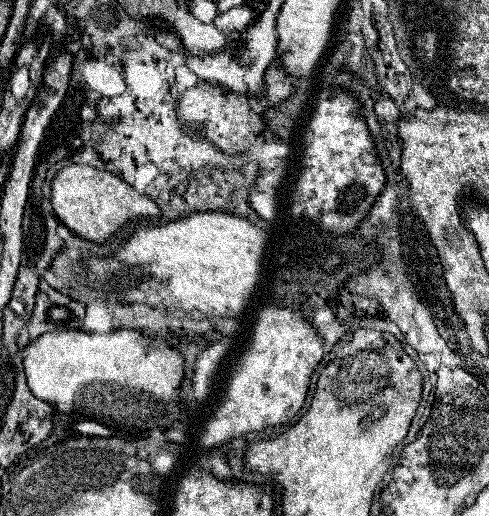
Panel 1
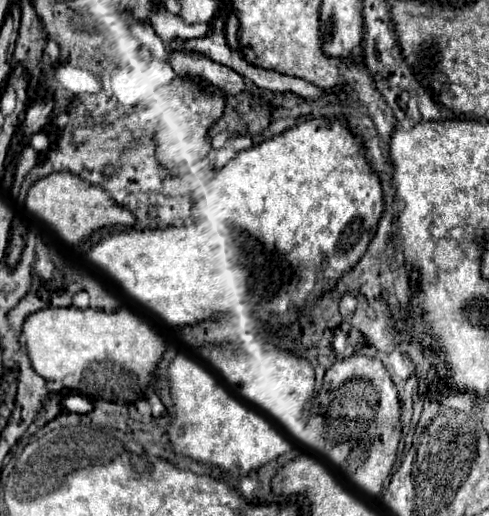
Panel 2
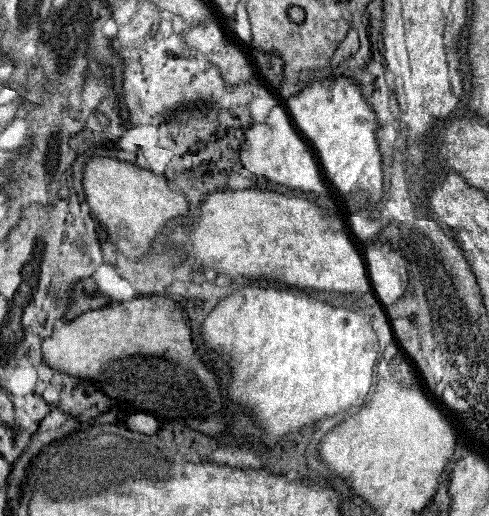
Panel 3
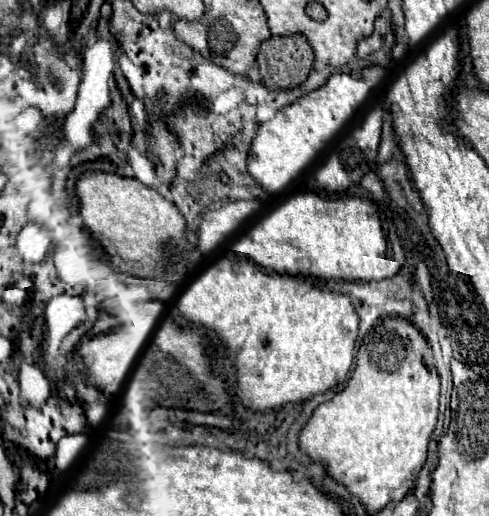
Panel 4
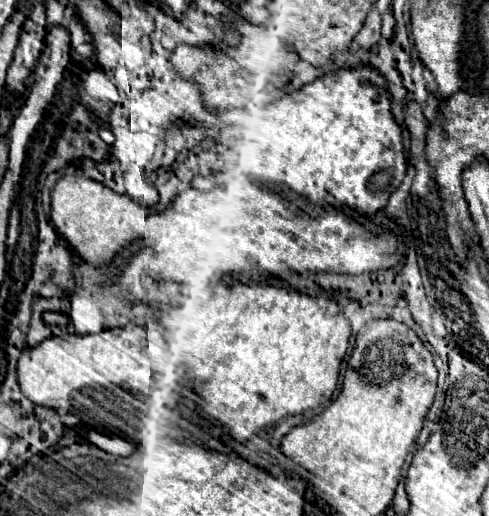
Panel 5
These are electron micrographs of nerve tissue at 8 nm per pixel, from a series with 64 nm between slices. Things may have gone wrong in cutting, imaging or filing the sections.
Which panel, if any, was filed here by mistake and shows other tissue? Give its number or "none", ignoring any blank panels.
none

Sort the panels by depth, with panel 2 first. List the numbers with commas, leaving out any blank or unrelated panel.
2, 1, 5, 3, 4

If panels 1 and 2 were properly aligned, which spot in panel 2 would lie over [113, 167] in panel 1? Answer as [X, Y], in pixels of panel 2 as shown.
[97, 177]

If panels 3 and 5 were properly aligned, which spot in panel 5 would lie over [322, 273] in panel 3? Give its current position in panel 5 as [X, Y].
[301, 256]

